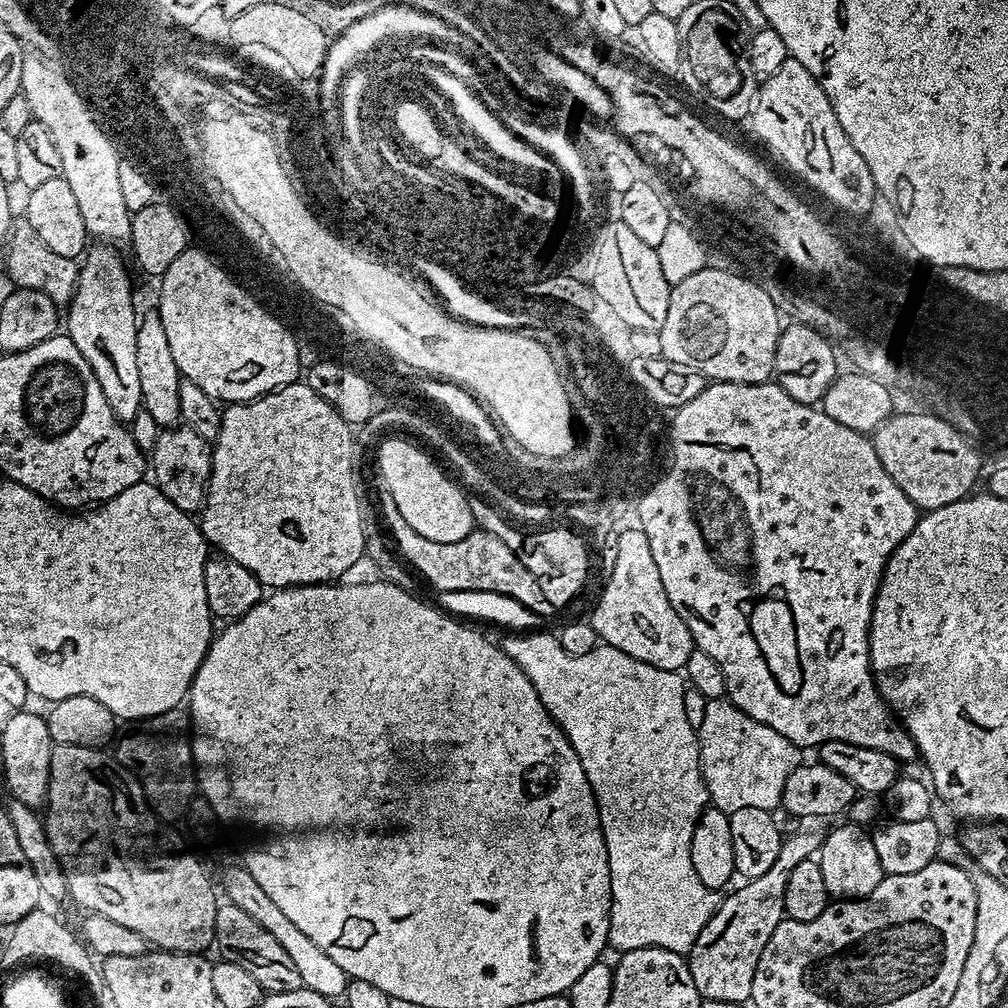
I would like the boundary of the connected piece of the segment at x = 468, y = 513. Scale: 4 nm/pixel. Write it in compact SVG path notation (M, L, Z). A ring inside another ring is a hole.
M384 440L380 444L380 476L384 479L383 487L394 498L394 506L398 506L398 514L422 534L422 538L430 538L430 542L462 542L466 534L474 530L472 511L468 505L465 489L455 480L451 480L426 453L415 448L408 440Z

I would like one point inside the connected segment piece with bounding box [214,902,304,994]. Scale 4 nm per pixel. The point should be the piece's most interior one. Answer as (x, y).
(241, 939)

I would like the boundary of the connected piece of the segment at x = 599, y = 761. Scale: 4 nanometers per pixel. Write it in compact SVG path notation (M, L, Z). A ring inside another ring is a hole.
M532 630L527 634L508 634L510 636L502 640L502 647L504 653L511 658L516 665L522 670L522 674L526 674L526 678L530 678L530 682L534 686L534 690L538 690L538 698L542 698L542 706L546 706L546 710L552 719L559 724L560 729L566 734L566 738L570 742L570 746L574 746L574 750L578 754L578 758L582 762L582 770L586 770L586 778L590 778L590 786L594 790L594 798L596 799L596 805L600 811L600 825L602 826L602 834L606 838L606 854L608 855L608 861L610 862L610 894L612 895L612 905L610 906L610 930L608 931L609 945L614 949L617 948L617 953L623 954L630 950L638 950L639 948L665 948L671 952L679 952L681 954L687 954L688 951L694 946L694 942L698 938L698 934L702 934L702 926L706 926L706 922L710 922L710 918L716 912L716 907L720 905L722 899L719 891L702 886L702 881L698 879L698 874L694 874L694 862L690 862L690 842L692 841L692 835L694 834L694 826L698 822L698 818L704 812L705 808L709 807L710 801L708 798L708 787L704 781L704 775L700 769L700 742L698 739L697 729L690 726L690 722L686 718L686 702L684 701L684 689L686 687L686 680L680 672L671 672L670 670L658 670L658 666L650 666L646 662L638 662L638 658L630 658L630 654L622 654L622 650L618 650L614 646L605 644L603 642L597 643L594 650L590 650L588 654L566 654L566 650L562 650L559 639L555 635L552 636L548 632L542 632L543 630Z

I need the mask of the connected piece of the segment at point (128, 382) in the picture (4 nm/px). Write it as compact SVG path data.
M100 242L87 249L80 264L80 273L72 301L66 305L66 334L82 350L82 358L90 362L110 410L122 422L130 422L142 409L142 385L138 382L137 347L138 311L132 301L132 280L124 260L113 245Z

